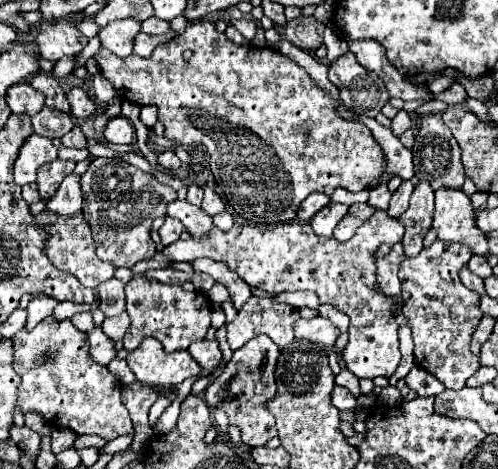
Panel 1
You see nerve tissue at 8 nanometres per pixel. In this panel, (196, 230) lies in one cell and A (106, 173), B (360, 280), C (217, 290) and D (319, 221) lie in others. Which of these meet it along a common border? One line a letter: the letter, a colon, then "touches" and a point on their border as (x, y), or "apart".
A: touches (168, 203)
B: touches (203, 236)
C: apart
D: apart

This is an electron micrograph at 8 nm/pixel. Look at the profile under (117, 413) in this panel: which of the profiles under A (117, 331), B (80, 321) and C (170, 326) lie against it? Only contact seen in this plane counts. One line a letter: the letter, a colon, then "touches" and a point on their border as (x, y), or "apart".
A: apart
B: touches (75, 326)
C: apart

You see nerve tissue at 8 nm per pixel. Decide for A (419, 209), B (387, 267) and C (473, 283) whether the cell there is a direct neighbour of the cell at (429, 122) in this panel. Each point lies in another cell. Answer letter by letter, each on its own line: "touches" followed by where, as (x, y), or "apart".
A: touches (429, 184)
B: apart
C: apart

